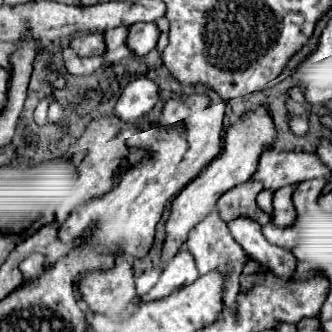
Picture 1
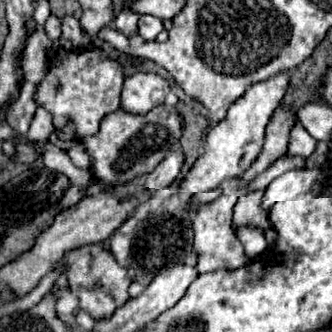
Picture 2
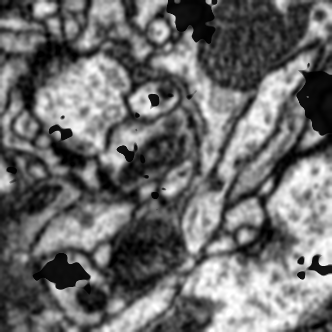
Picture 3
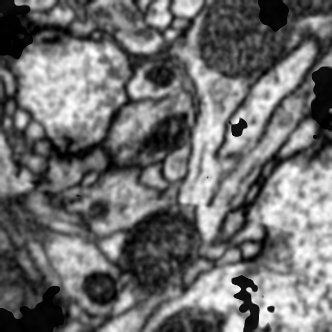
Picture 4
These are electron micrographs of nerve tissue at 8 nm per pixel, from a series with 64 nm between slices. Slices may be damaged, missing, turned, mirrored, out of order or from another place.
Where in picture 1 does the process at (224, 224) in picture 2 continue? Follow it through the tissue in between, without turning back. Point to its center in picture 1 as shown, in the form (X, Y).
(213, 247)

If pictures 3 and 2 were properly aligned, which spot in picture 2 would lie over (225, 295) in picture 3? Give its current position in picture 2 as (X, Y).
(230, 306)

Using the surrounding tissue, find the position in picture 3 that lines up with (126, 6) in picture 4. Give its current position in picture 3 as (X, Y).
(132, 20)

